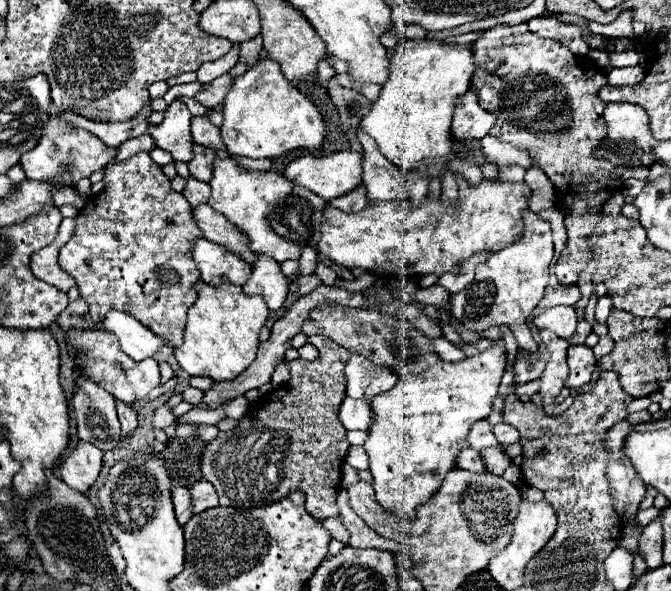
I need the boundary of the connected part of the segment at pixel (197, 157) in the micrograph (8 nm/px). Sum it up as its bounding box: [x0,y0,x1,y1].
[188,144,216,182]

